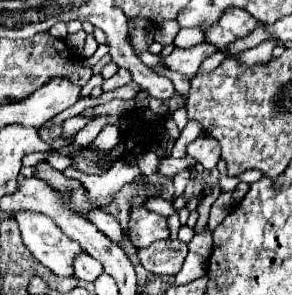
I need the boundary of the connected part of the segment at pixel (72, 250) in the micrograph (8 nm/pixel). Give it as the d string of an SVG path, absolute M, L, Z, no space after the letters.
M21 210L17 214L21 238L31 254L57 276L73 276L73 260L85 252L51 218Z

